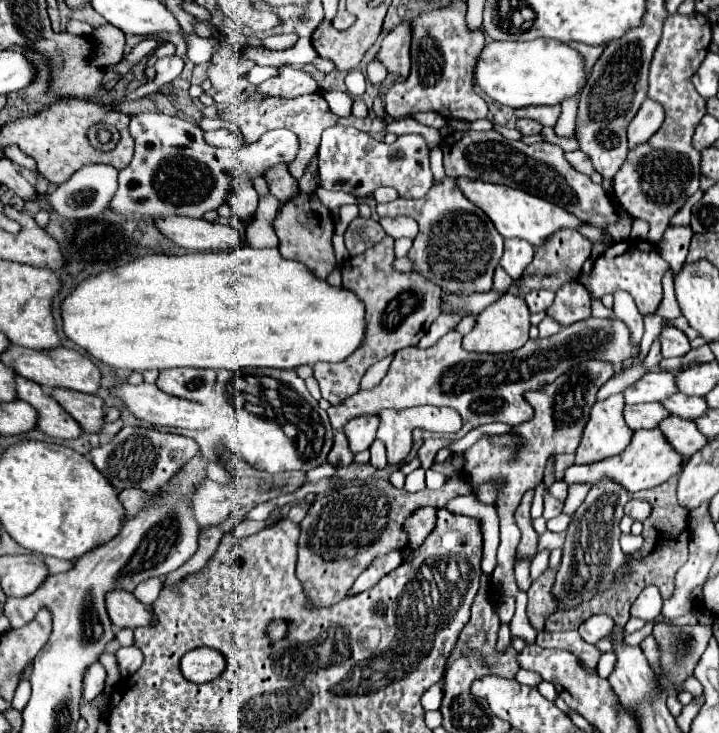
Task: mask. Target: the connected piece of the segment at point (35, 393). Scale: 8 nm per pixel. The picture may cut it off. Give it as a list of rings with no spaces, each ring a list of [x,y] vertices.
[[[15,376],[17,384],[17,398],[29,402],[37,410],[37,428],[53,438],[77,438],[81,434],[81,426],[77,420],[73,420],[49,394],[43,392],[43,388],[27,380],[23,376]]]

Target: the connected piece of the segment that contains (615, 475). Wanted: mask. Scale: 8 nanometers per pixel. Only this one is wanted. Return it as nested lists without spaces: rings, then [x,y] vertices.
[[[655,428],[655,430],[633,432],[629,446],[617,456],[605,458],[605,460],[595,462],[595,464],[585,464],[585,466],[573,464],[565,472],[565,482],[567,484],[597,484],[599,480],[609,478],[609,480],[621,484],[629,494],[633,494],[633,492],[655,488],[655,486],[663,484],[665,480],[675,476],[681,470],[681,466],[683,466],[681,454],[673,452],[673,448],[669,448],[663,434]]]

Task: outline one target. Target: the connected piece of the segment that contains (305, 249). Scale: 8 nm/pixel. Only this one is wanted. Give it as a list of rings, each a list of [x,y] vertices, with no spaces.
[[[297,194],[293,200],[281,206],[273,220],[275,234],[279,238],[279,252],[287,260],[297,260],[305,264],[313,276],[325,280],[329,272],[335,268],[335,254],[331,246],[331,236],[333,236],[333,218],[331,212],[317,200],[313,194]]]

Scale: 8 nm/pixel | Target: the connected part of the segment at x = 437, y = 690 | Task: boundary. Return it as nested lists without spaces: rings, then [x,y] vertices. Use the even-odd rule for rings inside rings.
[[[433,684],[423,696],[421,696],[421,706],[425,710],[437,710],[441,704],[441,684]]]

